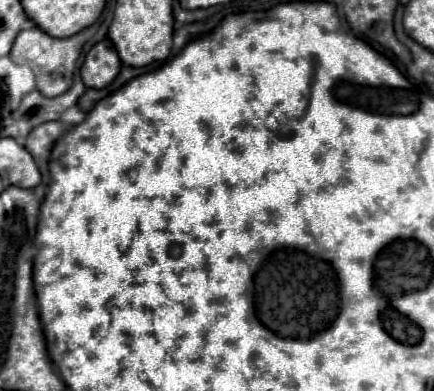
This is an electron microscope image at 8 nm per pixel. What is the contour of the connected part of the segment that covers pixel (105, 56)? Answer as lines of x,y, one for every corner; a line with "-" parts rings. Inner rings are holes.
102,39
86,53
86,59
80,67
80,77
86,87
102,89
118,75
120,67
122,63
114,43
110,43
110,39

